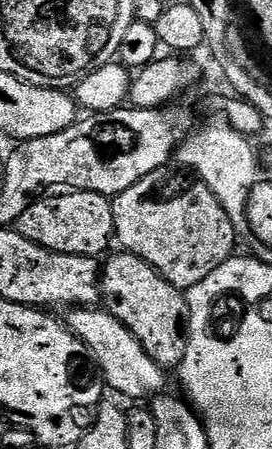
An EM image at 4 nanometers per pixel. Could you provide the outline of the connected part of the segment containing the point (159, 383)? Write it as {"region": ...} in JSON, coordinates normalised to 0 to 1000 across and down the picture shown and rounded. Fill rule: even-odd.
{"region":[[[353,682],[272,684],[235,704],[232,717],[287,755],[305,757],[327,771],[327,784],[357,802],[357,820],[371,824],[371,842],[397,869],[434,871],[445,880],[489,889],[474,893],[518,893],[537,884],[559,884],[603,873],[610,820],[574,808],[533,784],[526,768],[496,748],[423,708],[404,693],[360,688]]]}

